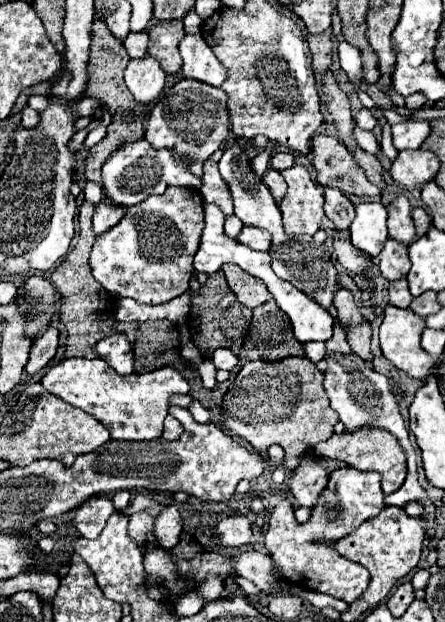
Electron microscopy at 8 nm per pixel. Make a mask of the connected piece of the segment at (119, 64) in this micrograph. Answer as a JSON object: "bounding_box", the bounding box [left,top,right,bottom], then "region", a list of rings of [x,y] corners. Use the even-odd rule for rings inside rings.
{"bounding_box":[85,21,147,189],"region":[[[95,21],[93,25],[93,43],[91,43],[91,59],[89,59],[89,85],[85,91],[85,97],[97,97],[103,107],[109,107],[113,111],[111,117],[111,125],[107,127],[105,139],[101,139],[95,147],[91,147],[89,155],[87,155],[87,165],[85,165],[85,177],[93,183],[97,183],[101,189],[101,165],[117,151],[121,149],[121,143],[131,143],[137,139],[143,139],[143,117],[147,113],[147,105],[137,105],[137,101],[133,101],[133,95],[129,93],[125,81],[123,81],[123,71],[129,63],[129,55],[123,47],[121,41],[117,41],[107,25],[103,21]]]}

